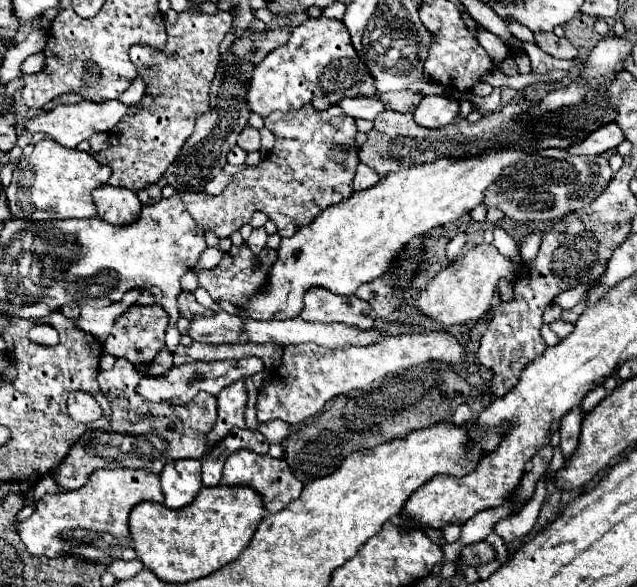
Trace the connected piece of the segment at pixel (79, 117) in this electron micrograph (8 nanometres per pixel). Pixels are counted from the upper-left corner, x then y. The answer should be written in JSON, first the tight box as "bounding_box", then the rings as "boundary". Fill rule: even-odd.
{"bounding_box":[18,101,132,147],"boundary":[[[80,101],[76,105],[58,105],[54,107],[52,111],[48,113],[42,113],[42,115],[36,115],[28,121],[24,121],[20,125],[20,131],[18,133],[44,133],[48,135],[50,139],[54,139],[56,143],[60,143],[62,147],[76,147],[80,141],[86,141],[92,133],[98,133],[98,131],[110,131],[126,113],[130,113],[132,107],[120,103],[120,101],[106,101],[106,103],[92,103],[92,101]]]}

